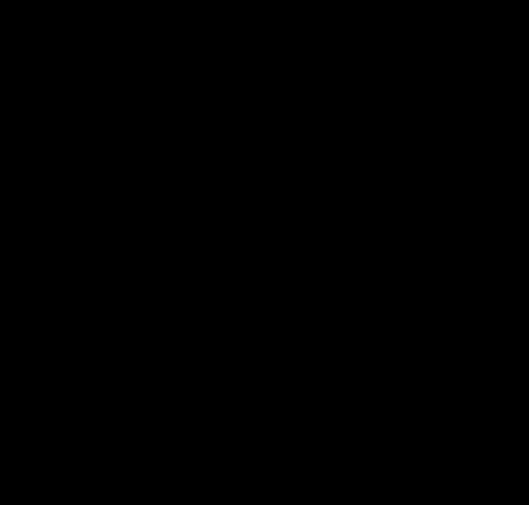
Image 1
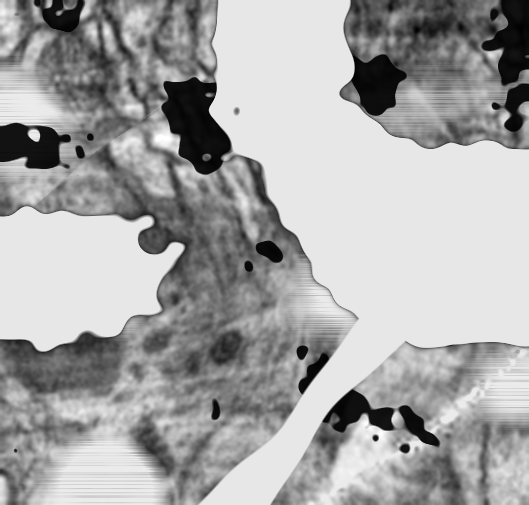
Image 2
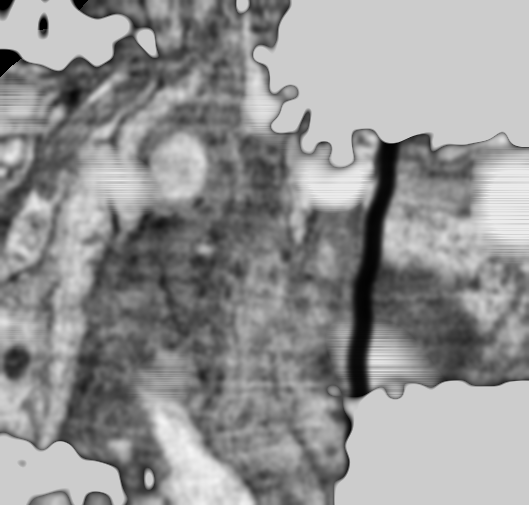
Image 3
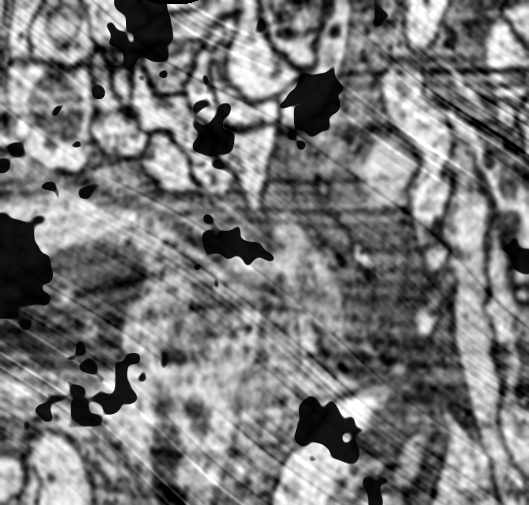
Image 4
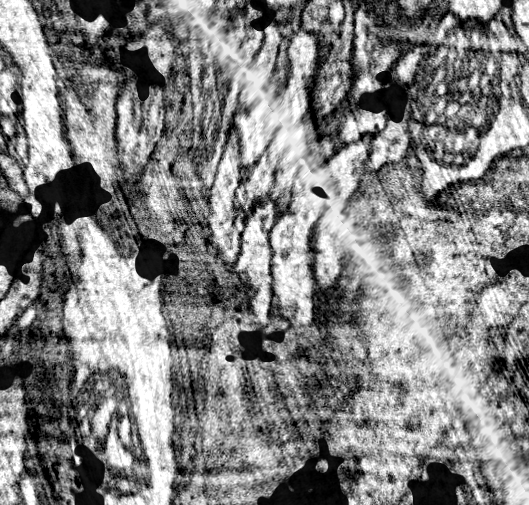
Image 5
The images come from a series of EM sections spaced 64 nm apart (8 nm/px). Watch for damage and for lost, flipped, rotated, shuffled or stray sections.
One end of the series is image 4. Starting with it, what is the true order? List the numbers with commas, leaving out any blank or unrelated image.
4, 3, 2, 5

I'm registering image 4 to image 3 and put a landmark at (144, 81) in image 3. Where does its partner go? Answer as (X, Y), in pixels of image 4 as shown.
(436, 90)

